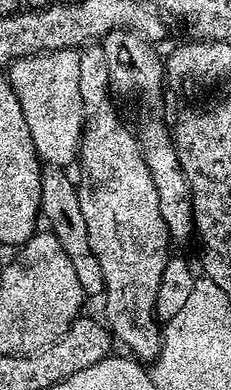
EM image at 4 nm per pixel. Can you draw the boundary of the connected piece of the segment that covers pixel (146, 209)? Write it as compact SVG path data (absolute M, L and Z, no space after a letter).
M103 43L85 44L79 49L78 58L78 91L82 94L84 107L84 132L80 136L80 176L78 175L78 202L82 206L82 218L86 218L86 234L90 238L90 250L94 250L94 258L98 258L98 266L102 266L104 279L104 316L106 328L113 337L116 336L129 348L135 359L141 362L155 360L160 352L161 325L154 322L156 315L156 298L158 282L162 280L162 270L170 258L168 252L168 223L162 218L160 195L154 186L154 178L150 178L150 170L144 161L144 153L140 150L137 133L124 125L116 104L112 101L114 89L110 78L110 61L106 58Z

